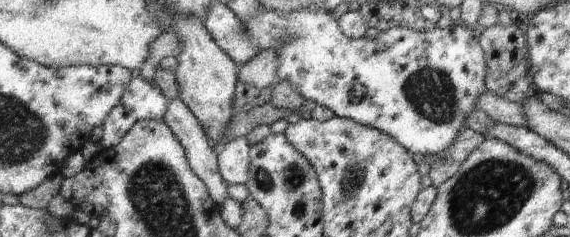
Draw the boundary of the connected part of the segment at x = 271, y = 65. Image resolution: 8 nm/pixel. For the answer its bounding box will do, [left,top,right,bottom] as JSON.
[240,49,279,91]

